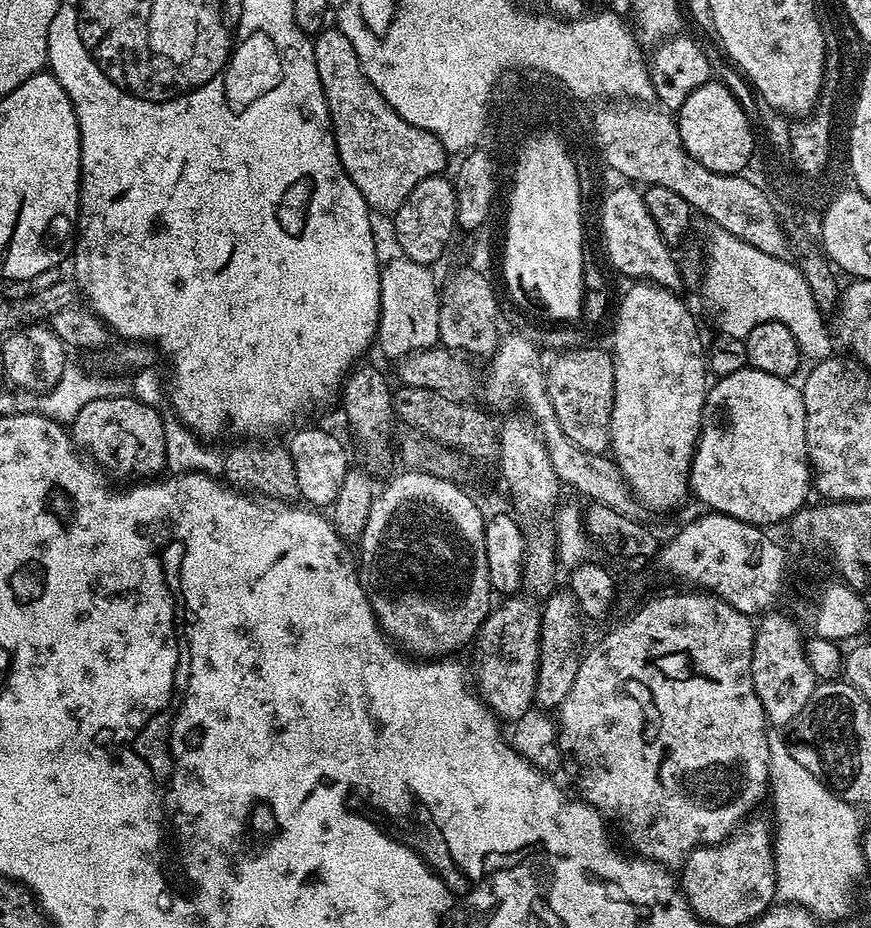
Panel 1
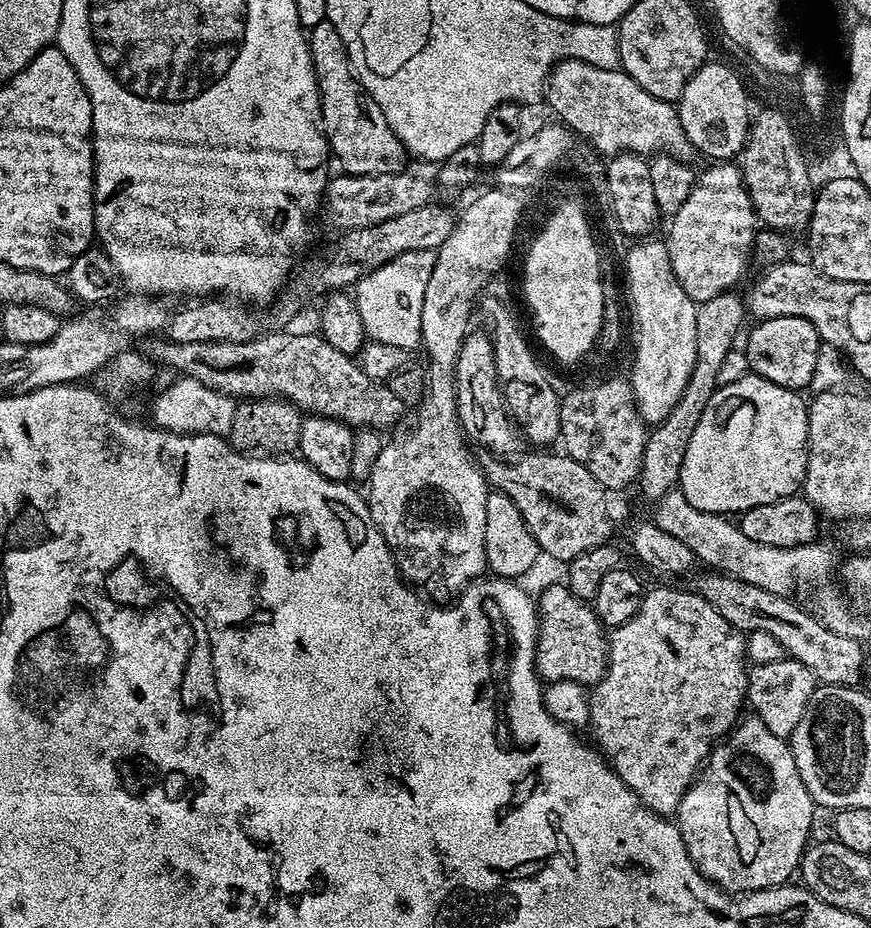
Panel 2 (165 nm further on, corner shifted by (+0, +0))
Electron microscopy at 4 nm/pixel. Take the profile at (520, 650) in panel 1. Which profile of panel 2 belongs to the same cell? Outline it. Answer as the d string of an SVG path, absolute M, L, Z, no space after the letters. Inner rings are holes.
M552 584L545 590L541 596L538 596L538 627L536 629L536 671L541 681L548 684L554 684L562 682L574 682L583 686L591 686L598 683L604 676L604 673L608 671L608 641L606 639L606 628L601 624L594 608L591 603L580 600L575 597L569 589L563 584Z

